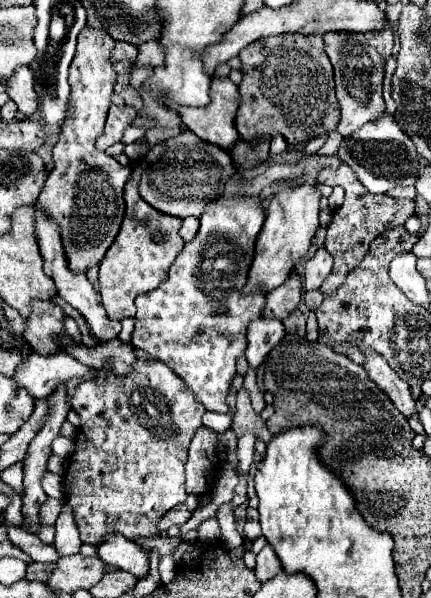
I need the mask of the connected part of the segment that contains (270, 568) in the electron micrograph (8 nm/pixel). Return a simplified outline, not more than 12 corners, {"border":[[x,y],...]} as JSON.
{"border":[[270,544],[256,556],[258,580],[272,578],[280,568],[274,548]]}

